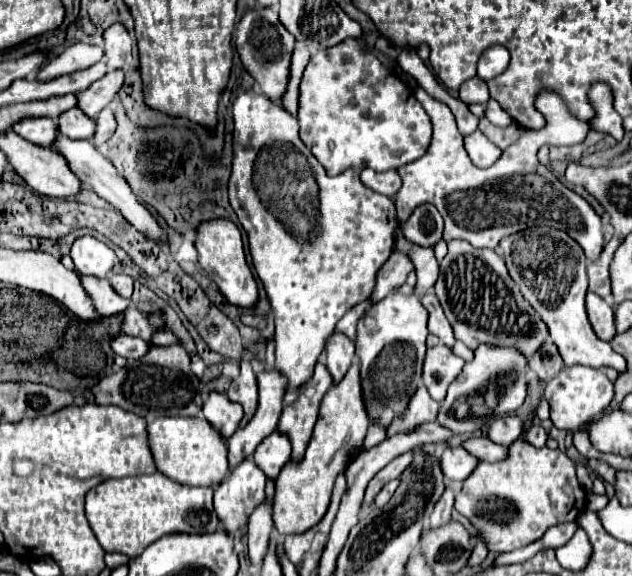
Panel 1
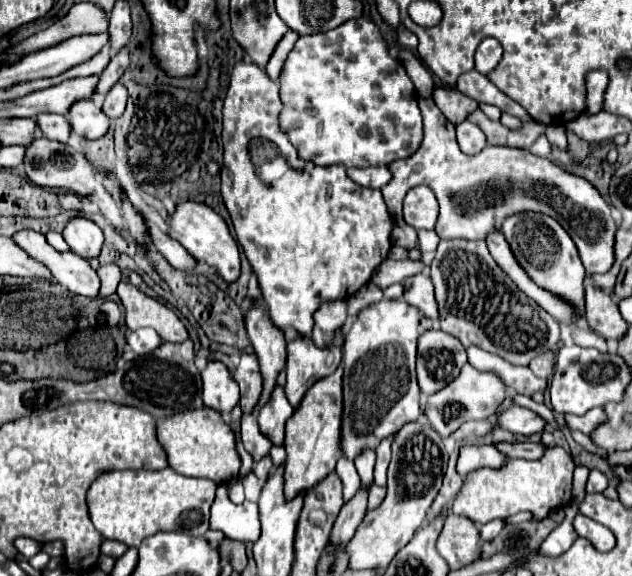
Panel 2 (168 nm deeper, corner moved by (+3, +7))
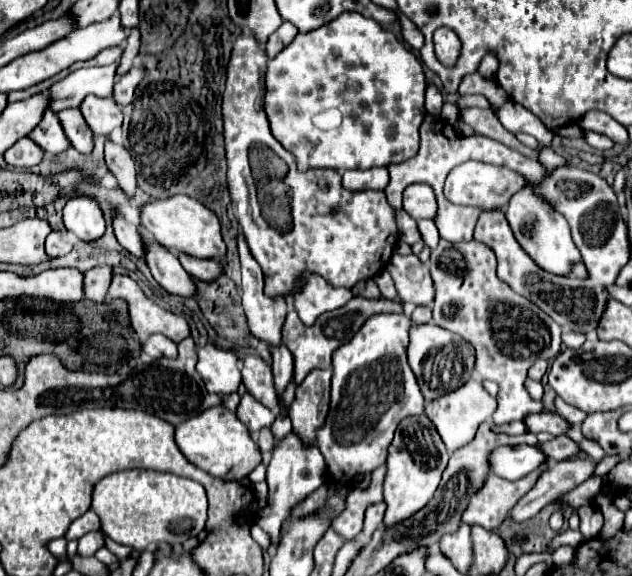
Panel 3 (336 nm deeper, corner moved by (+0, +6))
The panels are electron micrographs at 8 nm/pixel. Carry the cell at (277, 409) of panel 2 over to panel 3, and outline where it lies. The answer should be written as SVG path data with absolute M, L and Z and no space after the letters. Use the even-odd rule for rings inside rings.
M282 345L282 349L270 349L272 351L272 357L274 357L274 363L272 363L272 371L274 371L274 385L276 385L276 395L278 395L278 403L280 403L280 415L288 415L288 407L284 405L284 391L288 387L288 383L292 381L292 371L294 371L294 365L292 365L292 357L290 357L290 351Z

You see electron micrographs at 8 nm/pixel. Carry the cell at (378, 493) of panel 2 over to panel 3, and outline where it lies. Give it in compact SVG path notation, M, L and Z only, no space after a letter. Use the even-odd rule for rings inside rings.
M380 501L380 503L374 503L366 509L366 517L364 517L364 529L362 529L362 535L368 539L372 537L372 533L378 529L378 525L382 523L382 517L384 517L384 511L386 511L386 503Z

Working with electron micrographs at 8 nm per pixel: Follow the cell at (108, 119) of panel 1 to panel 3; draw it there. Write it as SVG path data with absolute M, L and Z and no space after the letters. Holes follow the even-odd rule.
M132 67L126 75L122 75L122 77L116 81L112 99L114 99L118 105L130 105L130 103L134 101L134 89L136 89L138 83L142 81L142 77L144 77L144 69Z

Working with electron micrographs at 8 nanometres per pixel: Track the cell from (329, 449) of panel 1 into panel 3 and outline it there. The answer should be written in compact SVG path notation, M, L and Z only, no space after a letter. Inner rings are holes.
M316 369L298 385L296 397L290 405L290 421L294 433L306 447L316 443L316 433L324 425L330 409L330 379L332 371Z

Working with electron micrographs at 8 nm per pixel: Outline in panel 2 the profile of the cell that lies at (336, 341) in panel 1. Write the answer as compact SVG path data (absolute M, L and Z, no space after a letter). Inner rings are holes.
M347 300L319 304L319 310L315 310L315 328L311 332L313 342L321 348L327 346L335 330L345 324L345 318L347 318Z

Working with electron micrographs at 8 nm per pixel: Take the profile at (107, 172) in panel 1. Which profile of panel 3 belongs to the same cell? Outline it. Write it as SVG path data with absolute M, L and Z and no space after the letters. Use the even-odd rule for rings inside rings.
M178 253L178 259L182 263L182 267L194 277L194 279L202 279L202 281L212 281L216 277L222 275L222 265L214 259L194 259L186 253Z

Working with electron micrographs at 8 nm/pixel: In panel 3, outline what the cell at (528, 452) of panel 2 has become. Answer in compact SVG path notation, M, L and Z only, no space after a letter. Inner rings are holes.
M558 435L558 437L554 437L552 441L546 441L546 443L538 443L536 447L552 461L564 461L564 459L578 455L578 445L564 435Z

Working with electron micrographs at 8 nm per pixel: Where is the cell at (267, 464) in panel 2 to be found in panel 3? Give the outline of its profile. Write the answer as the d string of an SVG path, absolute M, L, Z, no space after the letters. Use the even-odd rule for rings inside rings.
M262 429L262 433L258 433L258 439L256 439L256 445L262 453L270 453L274 447L276 447L276 441L270 433L270 429Z

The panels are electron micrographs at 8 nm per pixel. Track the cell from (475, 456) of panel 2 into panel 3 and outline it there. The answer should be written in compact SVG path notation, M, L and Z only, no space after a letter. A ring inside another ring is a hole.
M500 445L490 453L490 467L502 479L516 481L534 471L546 457L530 445Z

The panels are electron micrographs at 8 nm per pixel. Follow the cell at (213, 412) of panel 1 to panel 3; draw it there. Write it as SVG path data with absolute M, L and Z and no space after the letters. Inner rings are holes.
M206 345L198 349L198 373L202 375L208 393L228 395L238 391L240 387L240 369L238 359L232 351L218 349L214 345Z

